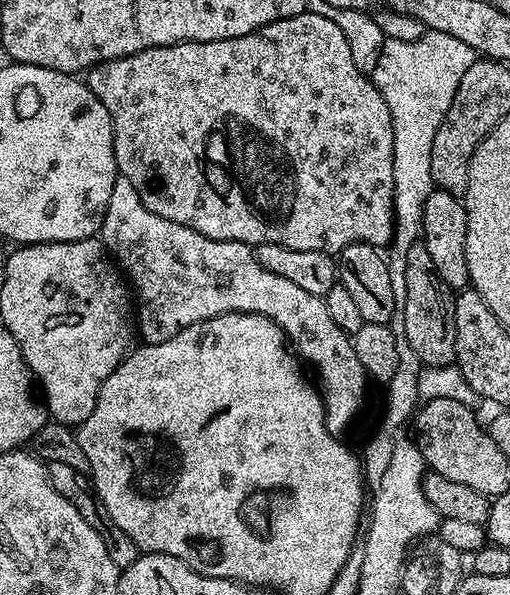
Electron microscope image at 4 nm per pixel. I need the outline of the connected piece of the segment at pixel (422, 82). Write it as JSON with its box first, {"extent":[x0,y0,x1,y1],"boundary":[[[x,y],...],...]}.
{"extent":[360,31,476,487],"boundary":[[[426,31],[423,34],[423,37],[418,37],[415,41],[401,41],[393,35],[387,36],[384,47],[380,51],[380,63],[372,74],[374,86],[380,91],[380,95],[384,95],[384,101],[388,103],[392,115],[396,228],[392,242],[395,258],[390,261],[390,274],[392,295],[396,295],[396,311],[392,311],[389,326],[392,335],[396,335],[396,351],[400,355],[400,363],[396,363],[396,372],[384,385],[386,406],[382,409],[382,422],[379,423],[378,429],[371,431],[366,446],[360,449],[366,484],[370,487],[378,486],[380,479],[384,479],[384,471],[387,470],[388,462],[392,459],[392,447],[396,440],[394,425],[404,424],[409,417],[411,420],[420,405],[418,384],[424,366],[416,351],[412,351],[412,343],[408,343],[408,335],[404,335],[405,260],[412,246],[419,244],[426,200],[436,188],[432,179],[432,139],[436,139],[436,131],[440,131],[440,123],[444,123],[444,115],[448,115],[448,107],[452,107],[456,87],[460,87],[464,73],[476,60],[474,49],[460,39],[452,39],[452,35],[433,31]]]}

